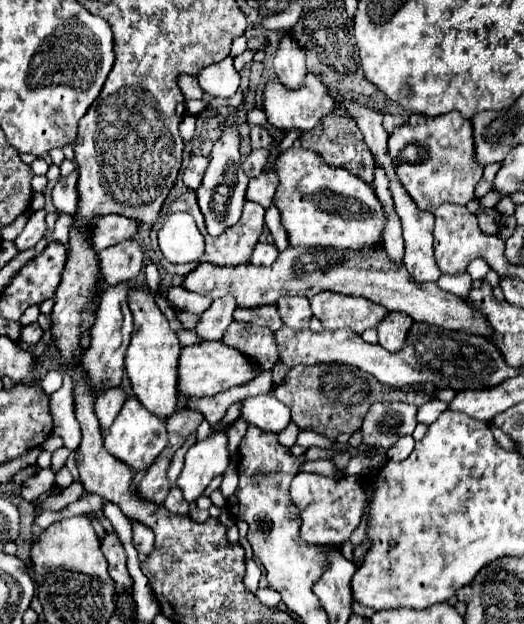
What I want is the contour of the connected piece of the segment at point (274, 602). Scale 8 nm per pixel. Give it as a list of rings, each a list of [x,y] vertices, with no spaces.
[[[260,588],[260,590],[256,592],[256,596],[258,596],[258,600],[260,600],[262,604],[266,604],[266,606],[278,606],[278,604],[280,604],[280,596],[278,596],[272,588]]]

